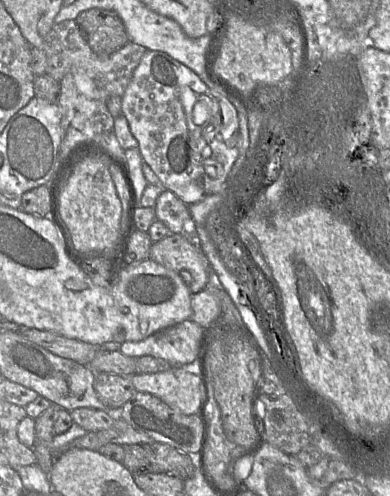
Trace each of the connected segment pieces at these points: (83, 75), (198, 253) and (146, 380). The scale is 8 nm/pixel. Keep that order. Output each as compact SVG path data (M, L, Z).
M65 20L54 24L39 48L44 51L47 58L46 74L60 82L66 74L71 73L82 94L87 98L103 102L111 96L123 96L135 69L148 50L144 46L128 42L107 57L98 56L91 50L75 20Z
M170 233L152 243L149 259L177 272L192 294L203 290L208 282L208 258L202 248L197 248L179 233Z
M173 366L164 372L124 377L129 377L137 392L147 392L160 398L174 411L191 415L200 409L202 377L191 366Z

